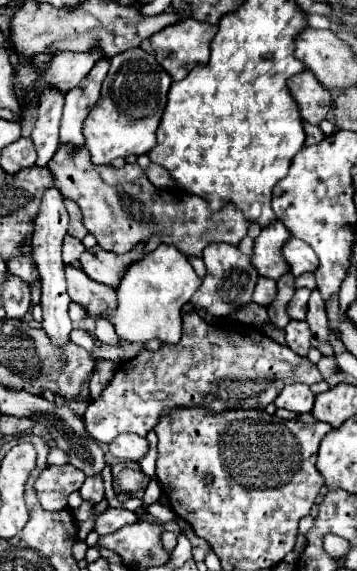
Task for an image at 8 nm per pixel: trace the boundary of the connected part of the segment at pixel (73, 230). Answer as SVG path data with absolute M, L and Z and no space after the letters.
M65 200L65 208L69 212L69 234L75 238L85 238L87 236L87 228L83 226L83 214L79 210L79 206L75 206L75 202Z

